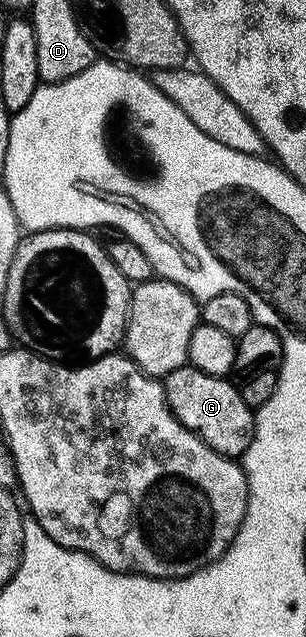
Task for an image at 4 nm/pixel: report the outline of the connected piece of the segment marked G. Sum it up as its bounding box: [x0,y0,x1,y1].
[164,365,255,460]

